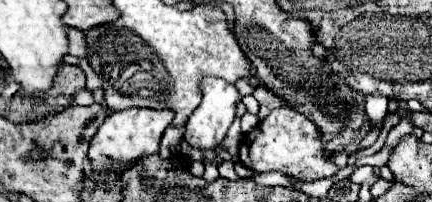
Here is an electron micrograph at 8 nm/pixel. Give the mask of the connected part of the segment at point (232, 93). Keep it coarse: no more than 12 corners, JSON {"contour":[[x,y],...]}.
{"contour":[[223,78],[201,80],[203,100],[185,140],[217,148],[235,120],[239,90]]}

